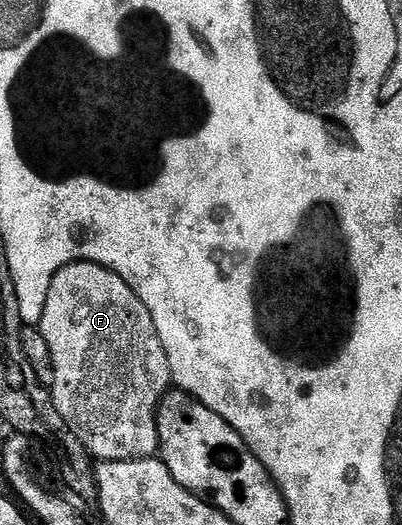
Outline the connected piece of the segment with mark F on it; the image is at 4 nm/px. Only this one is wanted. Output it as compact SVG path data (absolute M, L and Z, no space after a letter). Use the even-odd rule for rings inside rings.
M86 260L75 262L63 266L63 270L59 270L59 274L55 274L55 278L51 282L51 290L47 290L47 306L41 307L41 311L43 318L39 321L39 329L47 346L50 347L50 358L55 370L55 382L51 387L55 410L59 410L63 422L73 431L75 438L79 438L79 442L83 442L90 457L101 462L106 460L147 460L156 457L159 452L157 409L160 408L165 393L170 391L173 375L171 366L167 362L167 350L163 350L163 342L159 342L155 322L151 322L151 314L147 310L147 306L143 306L143 302L137 297L135 290L131 290L131 286L127 286L127 282L123 282L123 278L119 278L119 274L115 274L103 266L92 264Z

